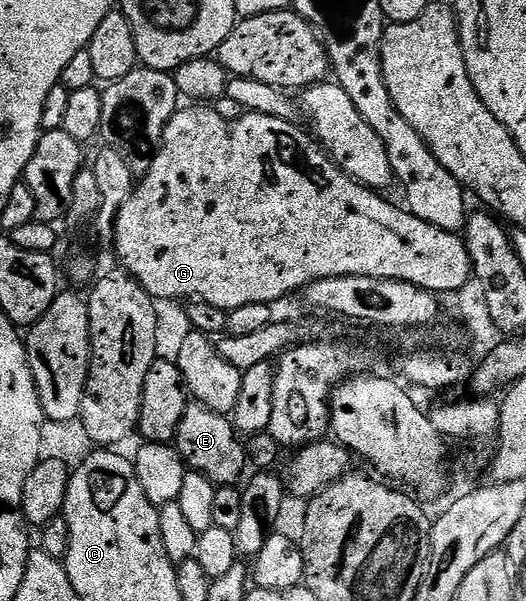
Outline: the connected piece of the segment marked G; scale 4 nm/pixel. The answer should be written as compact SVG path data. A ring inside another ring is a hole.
M180 107L176 109L173 119L169 119L169 123L165 127L165 135L163 142L159 144L153 156L150 158L151 166L147 169L147 174L141 177L136 184L135 191L131 198L124 203L117 219L115 220L115 235L113 238L113 246L115 245L115 253L119 256L119 261L124 270L130 273L132 277L137 279L137 283L141 283L141 287L145 287L145 291L150 297L159 298L161 300L171 300L180 303L194 302L197 300L207 301L213 307L221 308L226 311L236 309L237 307L249 307L249 303L261 303L262 305L274 306L275 301L279 301L282 297L287 297L290 293L297 294L307 288L308 285L317 280L333 279L334 277L343 276L363 276L376 277L377 279L393 279L394 281L404 281L405 283L413 283L417 287L421 287L425 291L436 295L454 295L459 289L464 288L468 281L472 280L471 260L469 259L469 251L459 233L450 233L449 231L441 231L441 227L433 227L433 223L425 223L425 219L417 219L417 215L413 215L406 208L398 209L395 205L390 205L386 201L386 196L380 195L376 190L367 188L360 181L354 181L345 171L341 171L341 167L336 161L327 154L327 150L319 144L318 140L306 128L298 129L300 126L294 121L286 121L285 119L273 119L273 115L261 115L260 113L246 113L241 119L236 121L226 121L221 119L221 115L217 115L214 107L189 107L186 109Z

